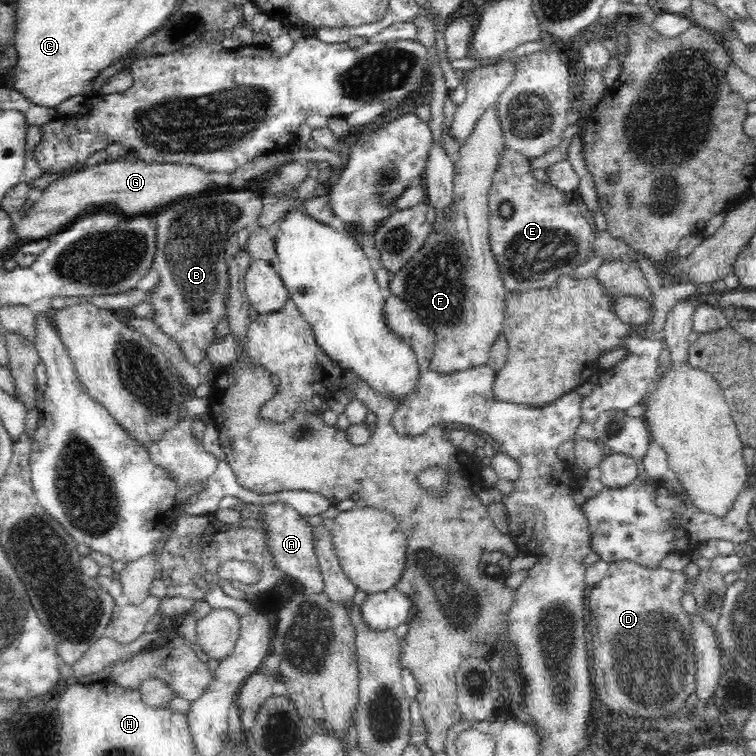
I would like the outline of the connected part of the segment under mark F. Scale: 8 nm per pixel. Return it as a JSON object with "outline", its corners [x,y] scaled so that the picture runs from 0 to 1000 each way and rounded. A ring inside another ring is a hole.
{"outline":[[[657,136],[651,138],[640,146],[640,151],[638,151],[638,153],[632,157],[632,161],[630,161],[630,167],[627,167],[624,177],[616,183],[616,188],[614,188],[607,197],[608,209],[602,214],[602,229],[599,233],[599,262],[595,265],[595,270],[591,272],[590,280],[574,291],[574,296],[570,300],[569,310],[565,312],[561,325],[558,325],[558,328],[556,328],[548,339],[544,339],[542,344],[538,344],[537,349],[526,357],[526,360],[520,361],[519,370],[516,370],[513,382],[509,385],[512,390],[521,390],[529,397],[537,398],[537,402],[541,402],[542,407],[548,409],[554,415],[557,425],[575,439],[575,464],[571,478],[569,479],[569,487],[574,487],[574,491],[585,491],[586,493],[608,488],[616,489],[616,487],[643,483],[648,463],[653,452],[659,448],[659,444],[663,442],[668,422],[669,399],[673,388],[667,378],[667,373],[664,373],[663,360],[661,356],[659,356],[659,345],[653,344],[653,335],[651,333],[647,316],[648,296],[646,254],[649,247],[649,238],[653,233],[655,225],[659,224],[657,220],[660,217],[660,209],[663,208],[665,198],[669,197],[665,172],[663,164],[660,163],[657,146],[655,146],[656,139]]]}

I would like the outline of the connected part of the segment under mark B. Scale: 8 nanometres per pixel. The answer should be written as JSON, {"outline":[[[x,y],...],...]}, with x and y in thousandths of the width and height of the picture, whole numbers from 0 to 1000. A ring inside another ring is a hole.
{"outline":[[[303,251],[294,257],[272,254],[272,259],[262,262],[238,262],[204,283],[209,333],[205,336],[202,352],[212,364],[212,376],[204,381],[197,399],[204,406],[201,422],[222,446],[241,458],[246,476],[258,484],[271,474],[267,464],[272,464],[275,471],[275,459],[287,452],[286,433],[291,418],[299,413],[303,365],[296,357],[302,344],[298,323],[303,313],[325,302],[328,296],[343,294],[347,265],[347,258],[333,251]]]}

